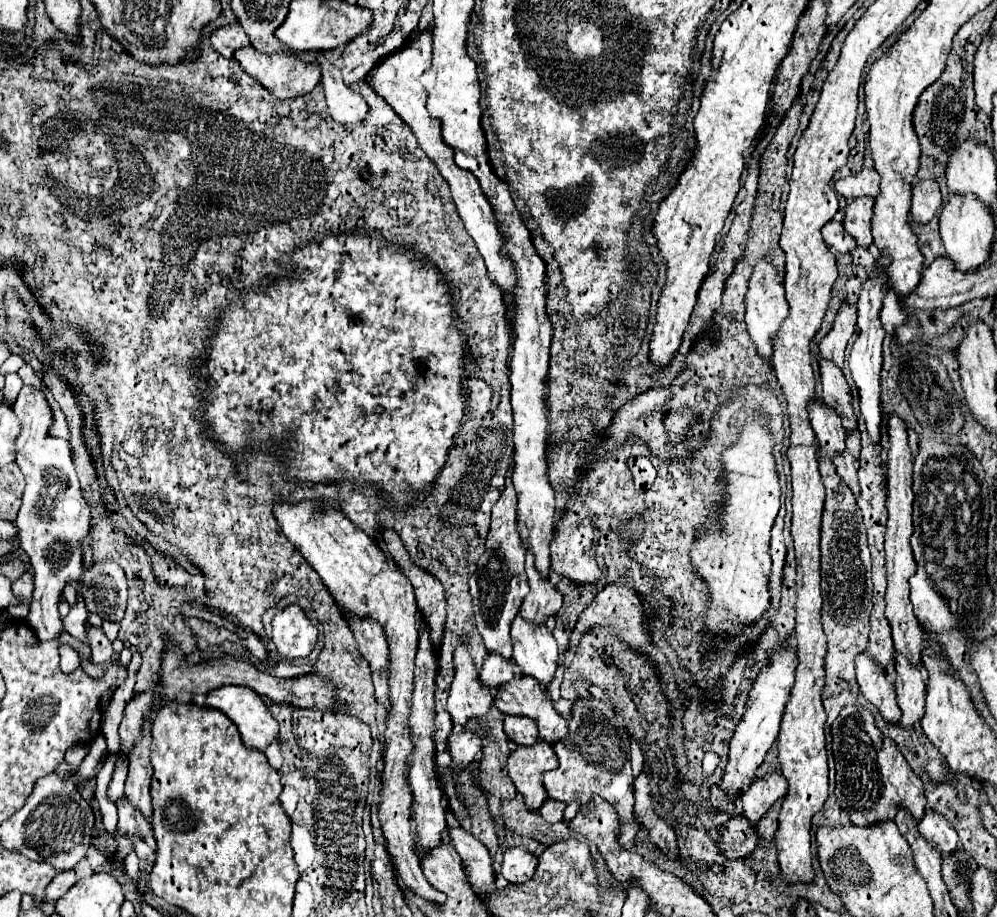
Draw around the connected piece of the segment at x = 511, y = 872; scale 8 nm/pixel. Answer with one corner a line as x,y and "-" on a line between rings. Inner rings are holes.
515,846
503,854
501,874
507,882
527,882
537,870
537,858
525,848

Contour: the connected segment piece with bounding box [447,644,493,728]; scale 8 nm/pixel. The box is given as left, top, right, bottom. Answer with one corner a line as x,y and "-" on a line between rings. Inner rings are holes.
461,644
455,652
455,680
447,700
453,726
463,728
471,718
483,718
493,706
491,692
487,692
487,688
479,688
475,676
479,674
471,664
471,656
467,656
467,648

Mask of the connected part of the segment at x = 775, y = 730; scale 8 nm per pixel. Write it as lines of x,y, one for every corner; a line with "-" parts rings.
785,646
785,650
777,650
769,656
769,666
765,666
747,700
747,712
743,714
743,720
737,724
735,734
731,738
729,746
729,762
721,780
721,790
727,794
727,798
737,798
745,792
749,784
757,780
757,768
763,764
767,750
773,746
777,734
779,734
779,724
783,716
783,708
787,704
787,692
791,690
791,680
795,672
795,652
791,652
791,646

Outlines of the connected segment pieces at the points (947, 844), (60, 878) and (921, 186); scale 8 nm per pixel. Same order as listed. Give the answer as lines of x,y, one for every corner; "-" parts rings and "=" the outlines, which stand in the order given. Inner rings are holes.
927,810
917,828
923,840
929,842
937,852
941,852
943,858
951,856
957,850
957,832
943,816
=
67,870
67,872
57,872
57,876
53,878
53,882
47,886
47,900
59,900
79,878
75,876
75,870
=
921,180
913,186
913,204
911,204
913,222
927,224
939,206
941,206
941,192
935,180

